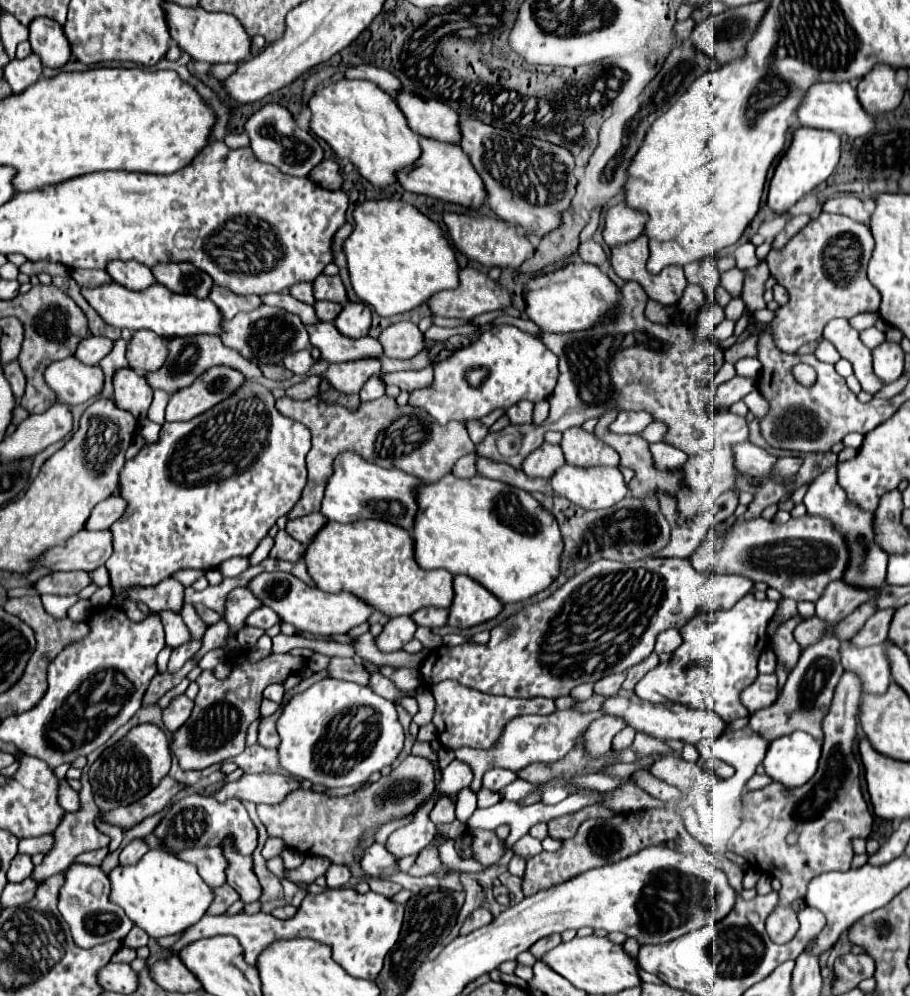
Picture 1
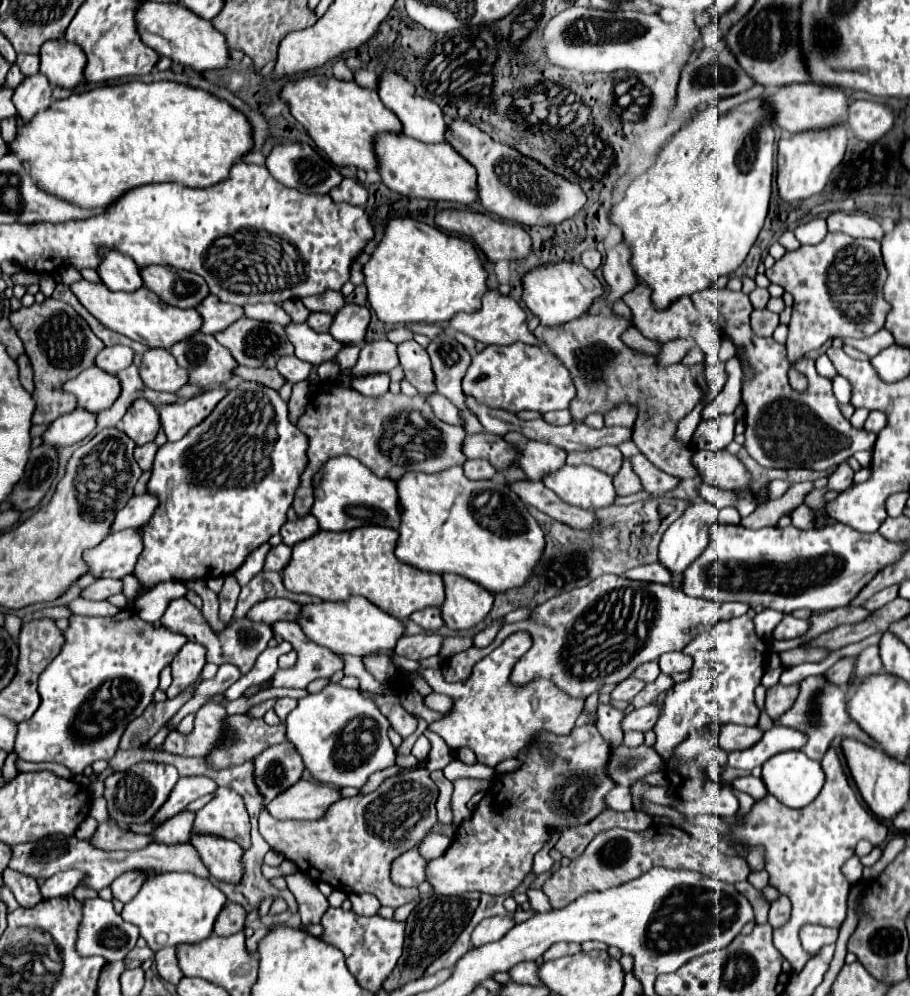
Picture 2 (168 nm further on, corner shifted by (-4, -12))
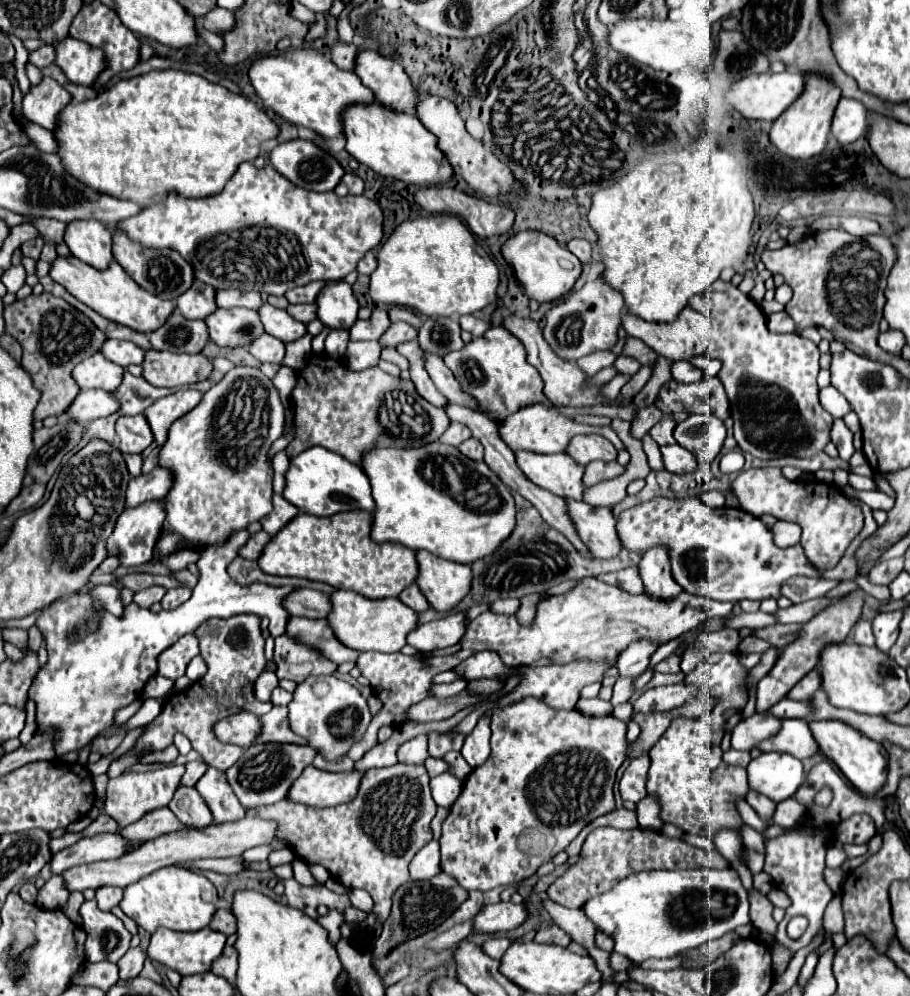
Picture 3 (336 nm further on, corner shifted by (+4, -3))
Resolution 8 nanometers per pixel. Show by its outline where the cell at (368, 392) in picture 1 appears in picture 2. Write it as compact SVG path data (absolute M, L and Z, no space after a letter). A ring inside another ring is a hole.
M364 374L364 376L354 376L352 378L352 386L356 390L360 390L364 396L380 396L380 394L386 394L388 392L388 384L390 384L390 378L388 374Z

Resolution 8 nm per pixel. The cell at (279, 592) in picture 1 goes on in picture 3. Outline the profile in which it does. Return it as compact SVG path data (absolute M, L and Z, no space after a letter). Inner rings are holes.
M334 591L330 595L332 609L328 613L328 625L342 645L356 651L382 651L394 653L406 645L406 635L416 627L416 613L408 609L400 599L368 599L356 591Z

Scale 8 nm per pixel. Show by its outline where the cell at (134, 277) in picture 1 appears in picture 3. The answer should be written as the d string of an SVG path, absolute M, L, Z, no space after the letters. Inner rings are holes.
M72 221L66 227L66 245L74 257L100 271L114 261L112 233L100 221Z

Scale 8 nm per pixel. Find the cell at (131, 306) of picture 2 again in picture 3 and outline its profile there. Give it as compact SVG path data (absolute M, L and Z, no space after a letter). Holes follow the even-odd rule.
M58 257L52 263L50 277L62 287L66 287L66 291L72 293L78 301L100 313L102 317L132 327L134 331L140 333L156 331L160 325L164 325L164 321L168 321L168 317L176 309L174 301L164 301L148 293L146 289L140 289L140 285L136 285L136 281L132 281L132 277L128 277L128 273L124 273L124 269L118 263L112 263L106 271L98 271L76 257Z

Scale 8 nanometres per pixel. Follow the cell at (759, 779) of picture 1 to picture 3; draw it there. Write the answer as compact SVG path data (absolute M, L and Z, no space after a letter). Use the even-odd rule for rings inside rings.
M740 799L736 803L737 810L747 825L756 829L756 831L762 831L766 825L762 823L762 820L757 815L757 813L753 810L753 808L747 803L746 800Z

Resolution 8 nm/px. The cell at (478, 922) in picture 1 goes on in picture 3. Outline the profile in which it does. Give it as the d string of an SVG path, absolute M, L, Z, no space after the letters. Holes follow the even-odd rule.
M496 903L486 905L482 911L474 915L474 933L496 933L496 931L510 931L518 927L526 919L524 905L514 903Z

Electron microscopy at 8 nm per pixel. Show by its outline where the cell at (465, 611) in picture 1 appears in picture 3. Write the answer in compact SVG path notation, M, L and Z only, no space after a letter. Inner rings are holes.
M428 551L416 553L418 559L418 579L416 585L426 595L428 603L440 611L452 611L472 589L472 569L470 565L456 565L454 561L444 561Z

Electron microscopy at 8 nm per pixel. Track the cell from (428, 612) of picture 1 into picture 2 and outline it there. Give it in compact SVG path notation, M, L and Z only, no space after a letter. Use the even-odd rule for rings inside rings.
M424 608L424 610L418 610L416 614L410 616L410 620L414 620L418 626L422 626L428 632L436 632L438 628L444 626L444 620L440 616L440 608Z

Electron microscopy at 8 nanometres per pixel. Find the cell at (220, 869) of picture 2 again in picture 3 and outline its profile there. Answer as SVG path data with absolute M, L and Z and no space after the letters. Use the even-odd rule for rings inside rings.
M194 787L176 789L168 809L172 809L178 821L182 825L188 825L188 829L204 829L214 823L208 805L204 805L204 799L198 795Z

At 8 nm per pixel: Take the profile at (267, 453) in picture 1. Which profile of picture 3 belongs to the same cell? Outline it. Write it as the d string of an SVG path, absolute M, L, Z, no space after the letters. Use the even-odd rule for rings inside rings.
M234 367L230 369L222 381L218 381L208 393L204 393L202 401L190 411L186 413L184 417L180 417L172 427L170 427L170 433L168 433L168 439L166 443L160 447L160 453L158 453L158 465L160 467L168 467L172 469L172 489L168 491L168 495L164 497L164 507L166 507L166 519L164 519L164 525L162 525L162 533L176 533L182 537L182 543L180 543L180 549L182 547L188 547L188 549L196 549L196 551L202 551L206 549L208 545L214 545L214 543L224 543L228 537L232 537L232 533L240 531L240 529L246 529L250 523L254 521L260 521L262 517L266 517L270 511L272 511L272 479L274 479L274 469L272 469L272 459L268 457L268 451L272 447L272 443L284 433L284 421L282 421L282 401L278 397L278 391L276 387L272 385L272 381L260 371L260 369L252 369L252 367Z

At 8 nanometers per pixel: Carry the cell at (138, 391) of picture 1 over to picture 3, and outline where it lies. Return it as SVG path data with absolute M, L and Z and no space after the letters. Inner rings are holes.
M120 415L116 421L116 435L118 435L118 449L128 453L142 453L152 443L152 431L144 415Z

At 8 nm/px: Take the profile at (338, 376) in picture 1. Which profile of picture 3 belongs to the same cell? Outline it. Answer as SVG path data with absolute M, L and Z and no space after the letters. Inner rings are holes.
M400 321L400 323L392 323L392 325L386 329L386 333L378 339L378 343L380 343L382 347L396 347L398 343L416 339L416 335L418 335L418 331L416 331L412 325Z

